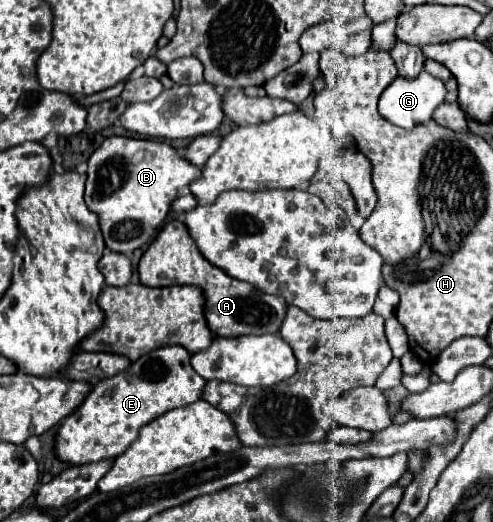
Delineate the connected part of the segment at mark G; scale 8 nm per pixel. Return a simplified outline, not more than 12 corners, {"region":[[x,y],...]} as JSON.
{"region":[[426,71],[396,77],[378,111],[402,129],[434,121],[444,83]]}

